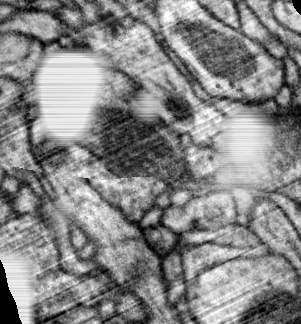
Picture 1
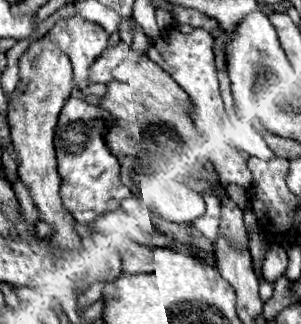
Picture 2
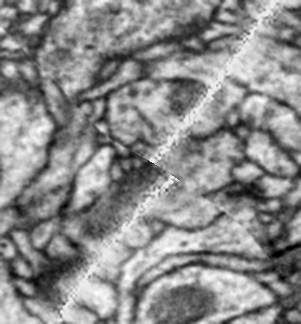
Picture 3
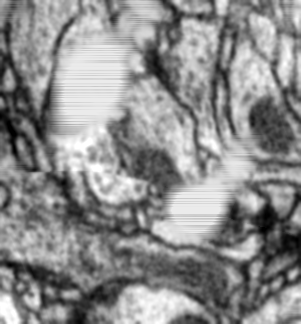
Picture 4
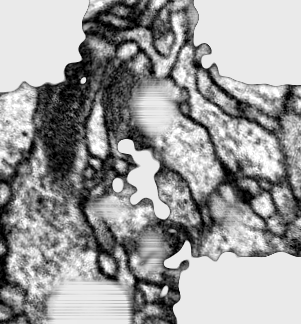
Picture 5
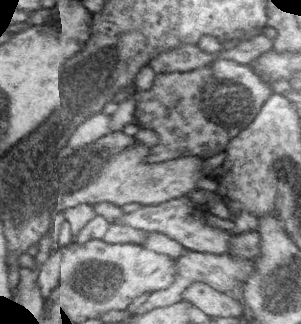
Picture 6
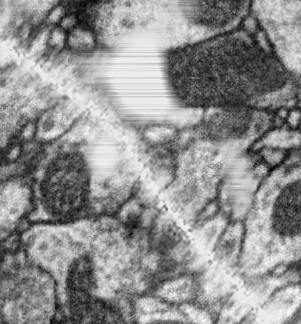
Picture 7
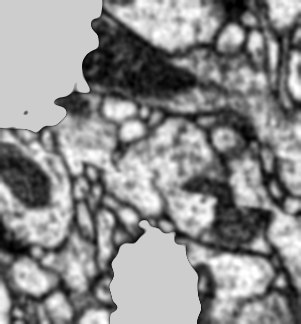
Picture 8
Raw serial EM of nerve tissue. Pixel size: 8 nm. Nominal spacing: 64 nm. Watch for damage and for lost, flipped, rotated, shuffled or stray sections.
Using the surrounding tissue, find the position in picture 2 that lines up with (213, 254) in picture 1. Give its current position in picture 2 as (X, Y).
(162, 241)

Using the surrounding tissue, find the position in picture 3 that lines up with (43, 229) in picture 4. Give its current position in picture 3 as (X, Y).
(101, 31)

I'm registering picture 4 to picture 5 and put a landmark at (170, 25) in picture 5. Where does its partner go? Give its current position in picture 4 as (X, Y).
(270, 202)

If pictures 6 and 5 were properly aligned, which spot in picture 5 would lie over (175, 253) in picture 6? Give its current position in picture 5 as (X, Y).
(259, 113)

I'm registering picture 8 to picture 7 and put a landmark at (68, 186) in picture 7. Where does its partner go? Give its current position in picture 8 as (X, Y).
(236, 215)

